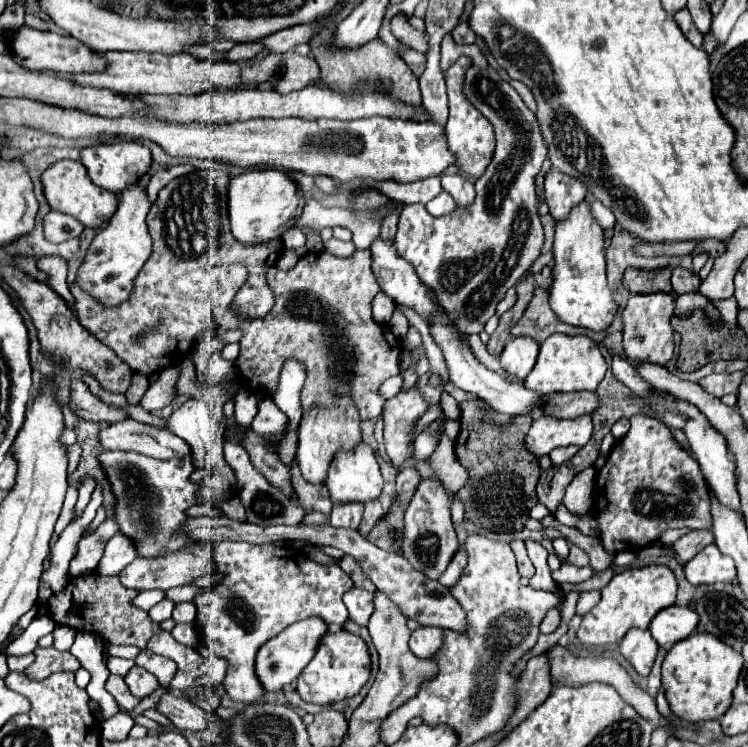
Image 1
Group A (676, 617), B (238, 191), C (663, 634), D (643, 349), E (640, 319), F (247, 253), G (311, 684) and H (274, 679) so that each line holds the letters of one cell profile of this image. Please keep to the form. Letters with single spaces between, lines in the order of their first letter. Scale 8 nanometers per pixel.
A C
B
D E
F
G
H

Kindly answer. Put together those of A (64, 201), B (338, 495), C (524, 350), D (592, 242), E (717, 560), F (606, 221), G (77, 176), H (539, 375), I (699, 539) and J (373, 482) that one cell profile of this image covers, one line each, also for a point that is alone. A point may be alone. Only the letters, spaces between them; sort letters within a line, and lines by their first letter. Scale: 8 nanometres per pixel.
A G
B J
C
D
E
F
H
I

